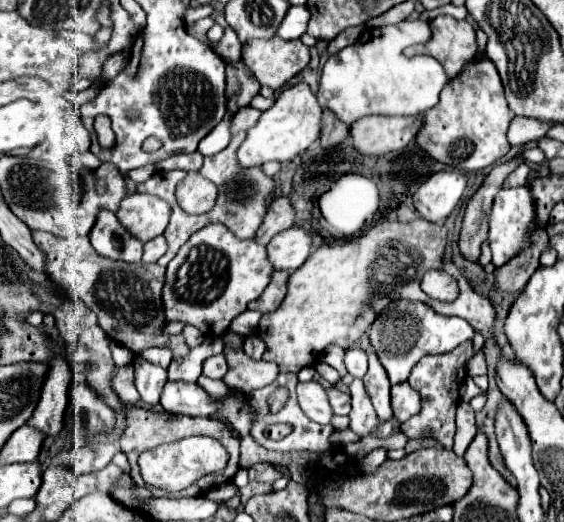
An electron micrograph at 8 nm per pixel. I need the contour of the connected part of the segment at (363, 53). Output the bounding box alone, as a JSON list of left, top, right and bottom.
[316,19,448,123]

